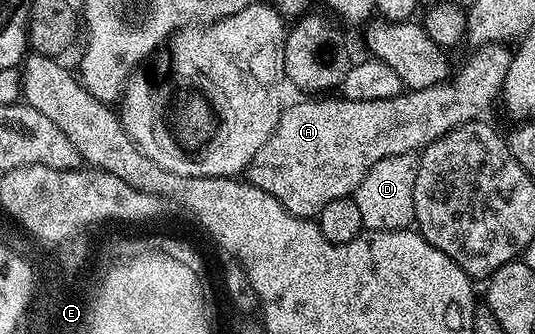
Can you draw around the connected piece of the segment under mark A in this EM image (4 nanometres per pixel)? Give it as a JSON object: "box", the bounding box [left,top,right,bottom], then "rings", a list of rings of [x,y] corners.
{"box":[246,43,509,218],"rings":[[[503,43],[484,45],[476,48],[474,52],[472,52],[475,54],[468,59],[463,70],[461,70],[456,77],[454,74],[454,76],[450,78],[449,83],[425,87],[424,89],[404,91],[397,97],[390,97],[389,99],[373,99],[372,101],[353,101],[350,99],[344,99],[344,101],[319,101],[323,99],[307,99],[311,101],[299,101],[296,105],[289,106],[288,109],[286,106],[279,114],[279,122],[273,131],[273,135],[269,135],[269,139],[261,148],[259,148],[257,155],[246,170],[246,180],[250,181],[251,184],[258,187],[261,191],[272,193],[272,195],[285,206],[287,212],[295,217],[314,218],[321,211],[321,207],[325,207],[325,203],[329,203],[333,199],[352,196],[361,181],[365,179],[367,169],[373,167],[378,160],[385,159],[386,156],[401,155],[403,152],[416,152],[422,150],[424,146],[432,145],[437,138],[445,136],[450,129],[456,129],[459,125],[467,125],[470,121],[480,120],[480,118],[484,116],[483,112],[485,112],[494,101],[497,101],[497,98],[500,96],[503,88],[503,80],[507,74],[507,66],[509,64],[509,49],[507,53],[507,48],[508,46]]]}

